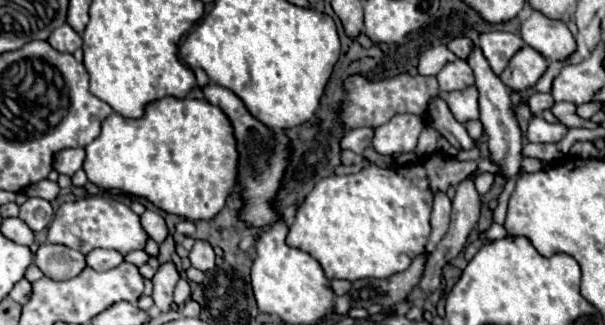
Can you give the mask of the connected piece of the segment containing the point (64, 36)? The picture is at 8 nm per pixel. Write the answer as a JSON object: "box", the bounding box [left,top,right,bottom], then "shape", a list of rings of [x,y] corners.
{"box":[49,24,81,52],"shape":[[[63,24],[51,34],[49,44],[59,52],[75,52],[81,48],[81,34],[77,34],[69,24]]]}

